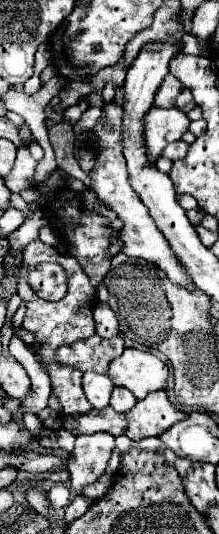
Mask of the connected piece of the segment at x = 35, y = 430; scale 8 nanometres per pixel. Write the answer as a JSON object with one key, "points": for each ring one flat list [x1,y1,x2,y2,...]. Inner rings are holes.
{"points":[[25,413,23,415,23,421,27,429,31,431,31,434,33,435,33,437,35,438,39,437,42,429,41,420,34,414]]}

